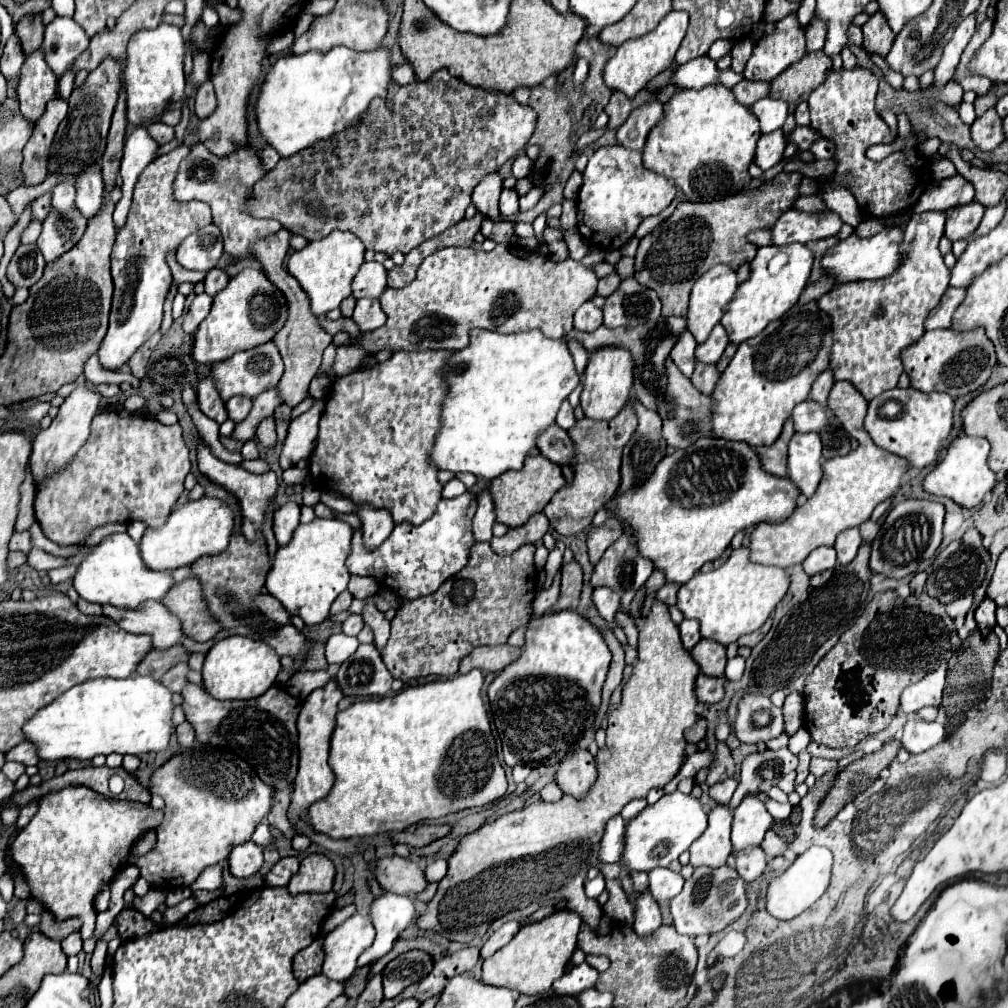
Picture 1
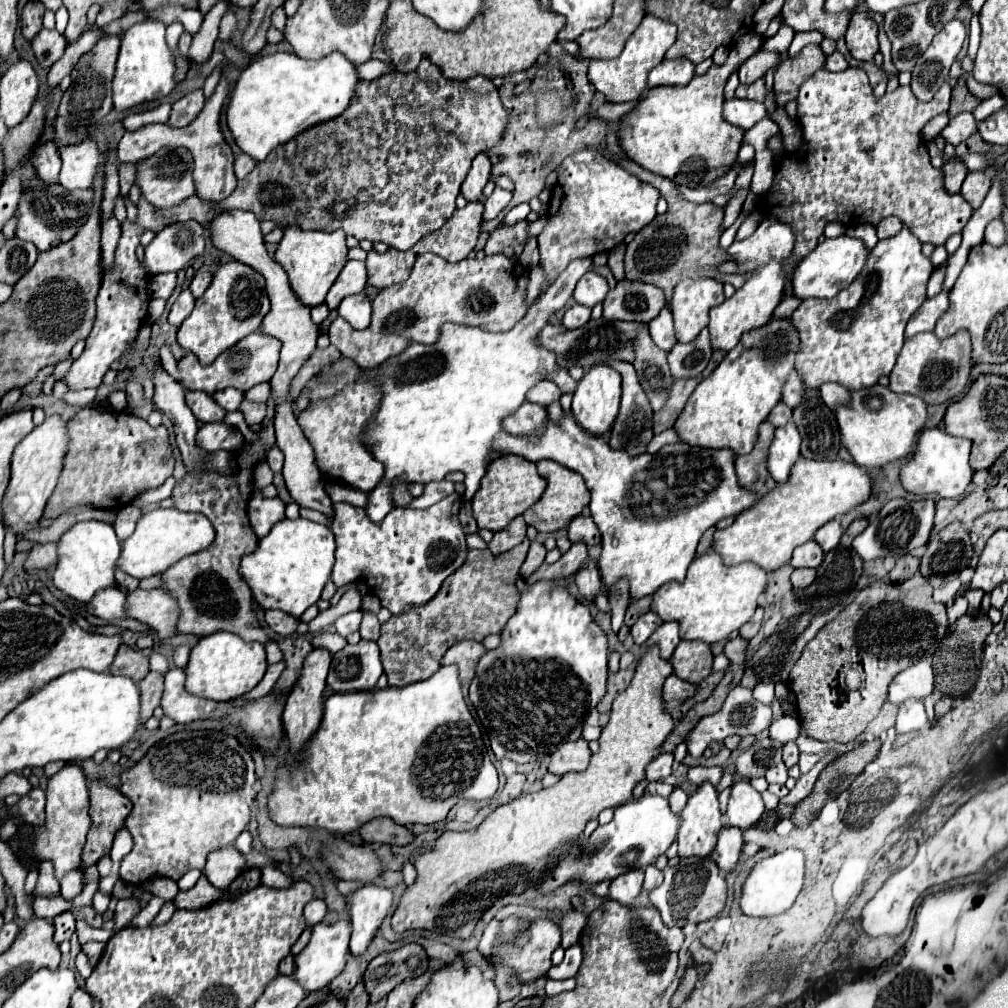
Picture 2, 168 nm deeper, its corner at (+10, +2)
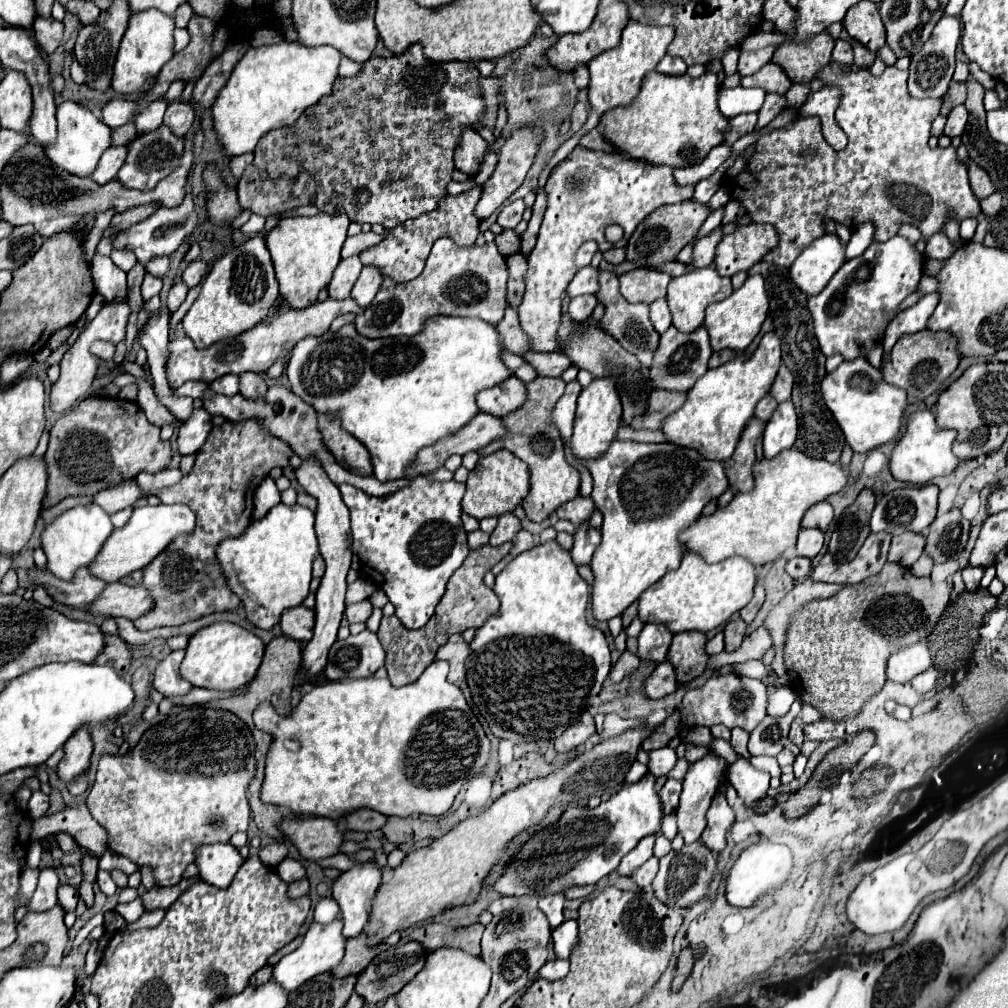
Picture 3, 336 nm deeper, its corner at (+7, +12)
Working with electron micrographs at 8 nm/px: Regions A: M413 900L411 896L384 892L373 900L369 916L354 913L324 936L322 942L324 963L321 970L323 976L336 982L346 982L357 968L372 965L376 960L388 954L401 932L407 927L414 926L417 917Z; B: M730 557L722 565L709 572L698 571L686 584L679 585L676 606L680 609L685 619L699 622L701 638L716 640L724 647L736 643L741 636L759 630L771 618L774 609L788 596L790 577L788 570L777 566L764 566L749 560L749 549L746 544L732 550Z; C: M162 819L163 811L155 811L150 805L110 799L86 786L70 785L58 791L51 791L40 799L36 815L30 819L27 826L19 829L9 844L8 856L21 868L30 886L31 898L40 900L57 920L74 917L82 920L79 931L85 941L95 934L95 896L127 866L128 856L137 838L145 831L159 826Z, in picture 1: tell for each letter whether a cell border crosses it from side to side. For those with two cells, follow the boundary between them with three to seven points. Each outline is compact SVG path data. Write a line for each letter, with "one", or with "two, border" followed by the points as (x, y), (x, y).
A: two, border (369, 916), (369, 920), (375, 930), (374, 939), (358, 956), (356, 960), (357, 967)
B: one
C: one

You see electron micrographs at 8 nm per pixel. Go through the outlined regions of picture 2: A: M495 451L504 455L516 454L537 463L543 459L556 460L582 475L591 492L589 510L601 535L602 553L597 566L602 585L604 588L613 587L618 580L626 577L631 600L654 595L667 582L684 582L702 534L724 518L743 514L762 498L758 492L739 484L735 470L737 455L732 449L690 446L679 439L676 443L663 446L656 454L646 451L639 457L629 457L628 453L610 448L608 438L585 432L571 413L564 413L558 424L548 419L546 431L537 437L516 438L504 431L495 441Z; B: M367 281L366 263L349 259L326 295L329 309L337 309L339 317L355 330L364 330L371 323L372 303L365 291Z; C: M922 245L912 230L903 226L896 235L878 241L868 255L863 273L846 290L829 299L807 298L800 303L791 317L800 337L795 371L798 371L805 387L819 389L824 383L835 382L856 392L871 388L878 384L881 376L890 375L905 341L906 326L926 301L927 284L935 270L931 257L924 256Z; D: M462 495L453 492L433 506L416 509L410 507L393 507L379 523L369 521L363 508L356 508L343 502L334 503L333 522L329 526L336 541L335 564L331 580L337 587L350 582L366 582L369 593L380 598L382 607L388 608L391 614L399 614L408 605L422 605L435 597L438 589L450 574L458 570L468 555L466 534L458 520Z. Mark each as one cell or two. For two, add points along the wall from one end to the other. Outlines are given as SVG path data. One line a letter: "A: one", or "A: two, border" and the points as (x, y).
A: one
B: two, border (364, 291), (346, 295), (339, 302), (337, 308)
C: one
D: one

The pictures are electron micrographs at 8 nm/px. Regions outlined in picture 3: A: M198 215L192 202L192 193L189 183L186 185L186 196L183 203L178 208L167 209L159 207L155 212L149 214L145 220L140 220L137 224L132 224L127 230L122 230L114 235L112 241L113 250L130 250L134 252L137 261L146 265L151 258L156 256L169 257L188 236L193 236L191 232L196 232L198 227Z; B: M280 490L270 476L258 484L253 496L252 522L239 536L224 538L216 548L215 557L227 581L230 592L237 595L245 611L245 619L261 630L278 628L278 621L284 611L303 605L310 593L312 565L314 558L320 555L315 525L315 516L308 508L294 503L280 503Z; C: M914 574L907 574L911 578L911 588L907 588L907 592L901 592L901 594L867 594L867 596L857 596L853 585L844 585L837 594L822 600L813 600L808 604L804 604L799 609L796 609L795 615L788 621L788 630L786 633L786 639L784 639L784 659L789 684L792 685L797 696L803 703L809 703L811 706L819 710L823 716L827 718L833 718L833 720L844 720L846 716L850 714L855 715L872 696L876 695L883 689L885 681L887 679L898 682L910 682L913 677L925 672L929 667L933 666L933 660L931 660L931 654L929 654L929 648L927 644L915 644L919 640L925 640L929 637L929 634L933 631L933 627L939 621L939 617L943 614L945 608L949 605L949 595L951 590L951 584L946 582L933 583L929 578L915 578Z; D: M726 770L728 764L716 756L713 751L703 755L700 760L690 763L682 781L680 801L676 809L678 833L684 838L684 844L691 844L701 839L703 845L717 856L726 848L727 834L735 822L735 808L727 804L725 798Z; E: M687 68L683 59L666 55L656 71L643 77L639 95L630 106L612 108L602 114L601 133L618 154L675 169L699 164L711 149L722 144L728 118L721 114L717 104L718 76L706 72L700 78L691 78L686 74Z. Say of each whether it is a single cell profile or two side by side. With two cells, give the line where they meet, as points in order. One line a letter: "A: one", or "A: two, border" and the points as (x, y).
A: one
B: two, border (280, 503), (271, 507), (261, 517), (252, 519)
C: two, border (914, 644), (904, 645), (887, 658), (885, 674), (888, 678)
D: two, border (724, 786), (716, 792), (710, 802), (710, 806), (706, 810), (705, 823), (700, 838)
E: two, border (655, 71), (670, 75), (685, 73)

